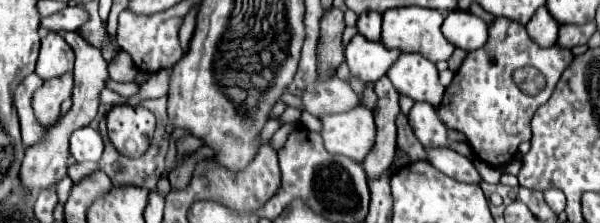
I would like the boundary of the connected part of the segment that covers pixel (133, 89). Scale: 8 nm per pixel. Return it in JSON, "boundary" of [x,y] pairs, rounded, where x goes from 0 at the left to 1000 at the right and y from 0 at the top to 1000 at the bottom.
{"boundary":[[[185,359],[185,377],[178,377],[178,395],[198,413],[198,422],[205,422],[205,430],[225,430],[225,422],[232,422],[232,386],[228,386],[225,368],[198,377],[198,368],[188,368],[188,359]]]}

